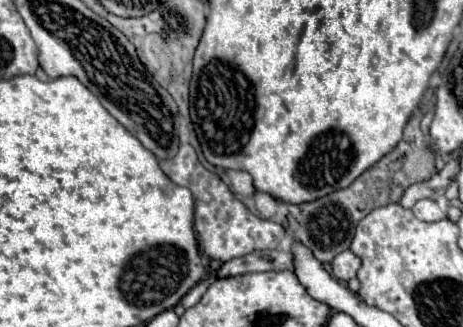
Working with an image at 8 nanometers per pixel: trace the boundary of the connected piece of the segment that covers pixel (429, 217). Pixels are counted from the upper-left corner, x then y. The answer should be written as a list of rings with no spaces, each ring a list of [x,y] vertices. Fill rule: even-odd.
[[[420,199],[420,201],[412,207],[412,211],[414,211],[414,215],[416,215],[420,221],[428,221],[428,223],[440,221],[440,219],[446,217],[446,213],[442,213],[440,207],[436,205],[436,201],[432,201],[432,199]]]

